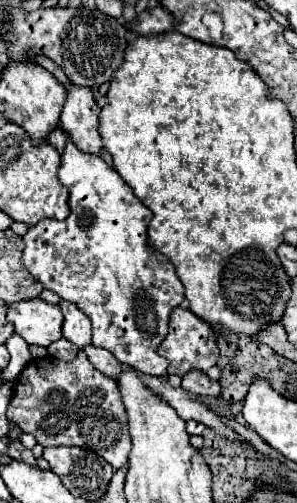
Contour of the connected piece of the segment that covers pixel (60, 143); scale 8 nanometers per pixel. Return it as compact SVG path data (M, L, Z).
M56 128L48 135L48 141L57 149L60 156L66 145L66 137L60 128Z

